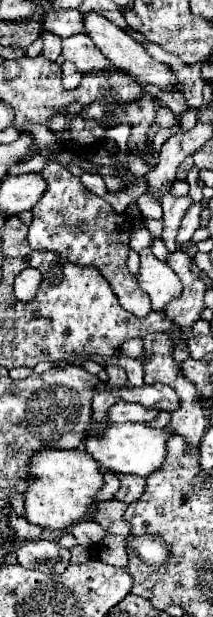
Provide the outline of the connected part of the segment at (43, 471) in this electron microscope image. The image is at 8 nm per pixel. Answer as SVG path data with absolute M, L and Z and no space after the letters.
M81 448L77 450L41 450L39 454L31 458L29 474L35 476L37 480L25 492L25 516L31 524L37 524L47 530L65 532L73 524L83 520L89 514L89 506L95 506L93 504L95 494L103 488L103 474L99 470L99 464L95 464L95 460L91 460L91 456L87 456Z

